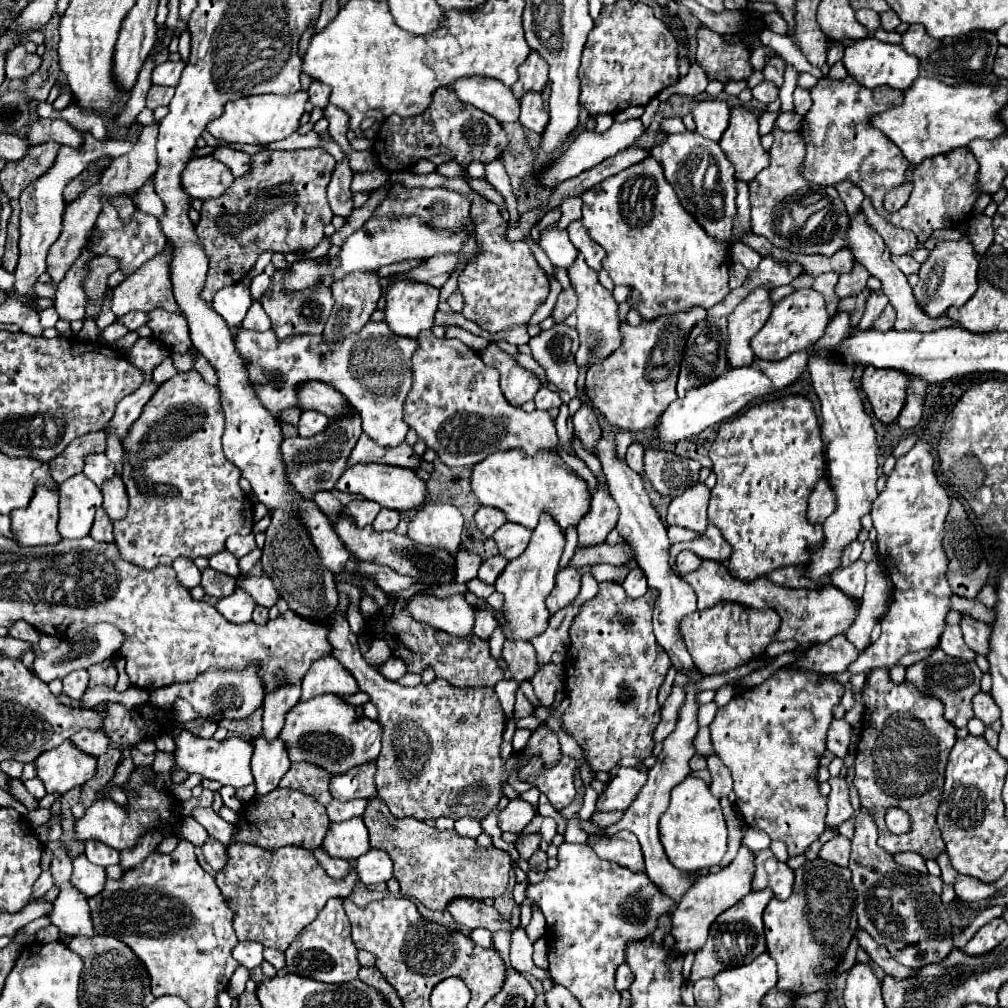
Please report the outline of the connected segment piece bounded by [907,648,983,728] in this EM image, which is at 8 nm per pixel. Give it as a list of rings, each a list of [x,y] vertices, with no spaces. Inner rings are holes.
[[[935,648],[927,658],[907,666],[907,682],[911,682],[923,696],[933,696],[943,702],[945,706],[945,718],[955,726],[955,728],[965,728],[967,722],[973,718],[973,708],[971,700],[979,692],[979,682],[981,682],[983,672],[975,662],[951,658],[943,654],[941,648]]]

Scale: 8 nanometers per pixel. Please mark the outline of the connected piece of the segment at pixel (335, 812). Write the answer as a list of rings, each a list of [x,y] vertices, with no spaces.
[[[333,800],[327,806],[327,814],[329,814],[331,822],[341,822],[341,820],[349,820],[353,816],[361,816],[363,810],[365,810],[365,800],[351,800],[351,802]]]

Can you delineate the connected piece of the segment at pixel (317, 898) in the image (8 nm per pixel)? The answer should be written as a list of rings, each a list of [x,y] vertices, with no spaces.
[[[235,844],[227,848],[227,856],[227,866],[217,872],[215,879],[235,912],[237,938],[261,942],[267,948],[287,950],[297,934],[315,920],[329,898],[347,898],[357,882],[355,872],[345,880],[325,876],[323,868],[313,858],[313,852],[299,846],[283,846],[269,852],[249,844]]]

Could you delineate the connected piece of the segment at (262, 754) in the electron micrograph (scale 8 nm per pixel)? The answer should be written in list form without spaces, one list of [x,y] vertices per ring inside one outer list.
[[[261,736],[253,742],[253,758],[251,758],[251,770],[257,786],[257,794],[269,794],[277,788],[283,774],[289,770],[291,760],[287,758],[287,748],[283,746],[281,738],[275,738],[271,742],[263,740]]]

